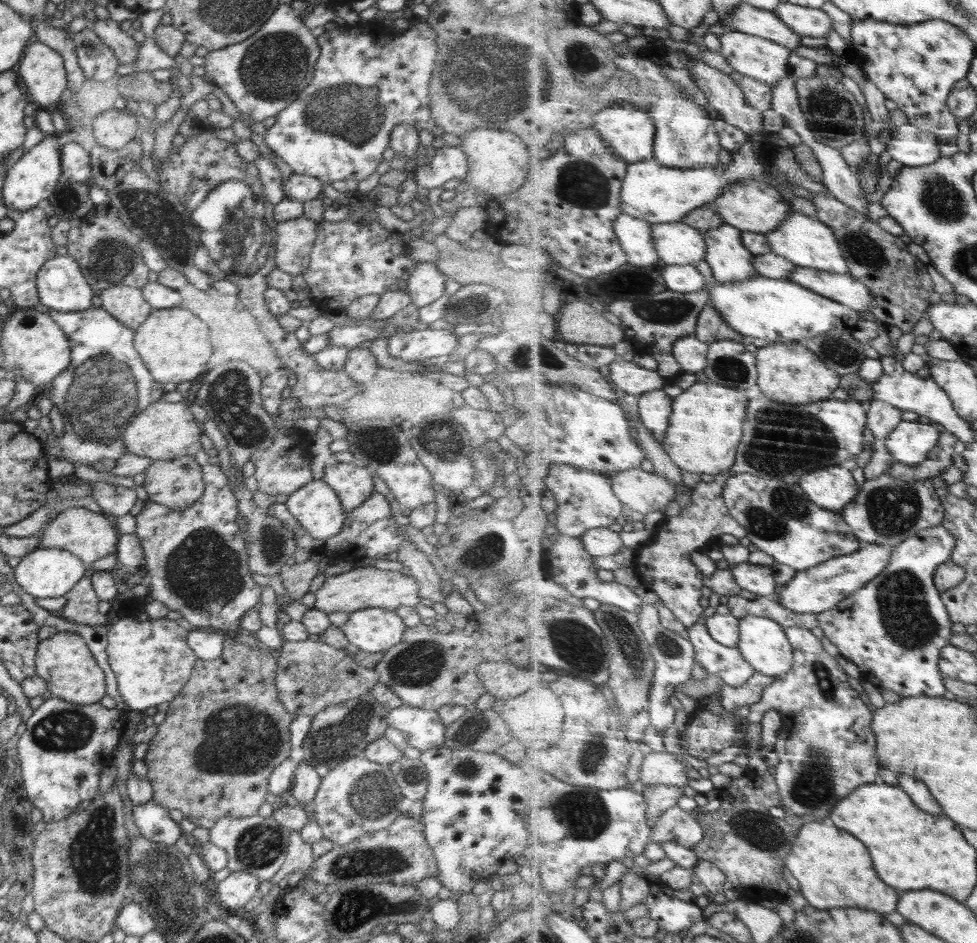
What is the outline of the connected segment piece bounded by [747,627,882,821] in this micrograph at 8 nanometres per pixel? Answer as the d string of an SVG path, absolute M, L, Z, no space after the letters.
M790 628L787 630L788 637L791 638L792 645L795 650L795 665L796 667L788 672L787 675L783 675L782 679L776 680L772 686L768 686L766 688L766 692L764 692L764 696L762 696L762 700L758 702L758 704L754 704L751 706L751 713L748 716L748 723L760 723L764 720L764 716L766 716L766 712L770 712L770 710L776 710L778 713L782 715L782 726L778 731L777 742L775 743L774 750L780 757L780 764L776 769L777 775L776 778L780 783L781 795L783 796L783 806L785 808L789 808L792 812L799 814L800 816L820 816L818 821L822 821L823 819L830 817L833 813L833 810L840 804L838 800L844 800L844 798L848 798L854 790L858 790L860 786L864 786L865 784L872 784L876 782L876 778L878 778L878 772L882 770L882 763L880 763L880 754L878 754L878 743L879 737L873 731L873 720L875 719L875 712L872 712L866 702L860 698L860 692L850 684L850 680L848 680L848 674L846 670L838 664L838 660L830 652L826 652L824 650L824 644L822 644L822 640L820 638L816 638L816 634L812 632L811 629L806 628Z

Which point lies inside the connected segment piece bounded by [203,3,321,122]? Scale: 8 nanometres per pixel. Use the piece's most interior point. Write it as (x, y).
(262, 74)

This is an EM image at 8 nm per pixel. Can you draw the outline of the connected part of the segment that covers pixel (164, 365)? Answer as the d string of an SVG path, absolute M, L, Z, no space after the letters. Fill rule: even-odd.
M184 307L152 309L146 320L135 330L133 343L159 383L179 384L186 380L196 381L206 372L206 362L214 351L210 342L208 325Z

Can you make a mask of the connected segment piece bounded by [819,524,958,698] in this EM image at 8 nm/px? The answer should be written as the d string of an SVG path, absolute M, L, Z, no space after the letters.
M943 524L935 526L934 528L928 528L927 530L920 531L918 535L905 540L902 544L894 547L893 559L890 566L885 570L878 578L871 580L866 587L856 591L854 595L843 600L838 604L836 608L830 611L820 613L820 627L823 628L825 636L836 645L841 652L840 654L848 661L857 665L860 669L861 677L874 684L877 688L886 688L898 693L902 698L913 697L944 697L948 692L948 686L946 685L946 678L940 669L940 662L943 659L944 650L952 645L954 632L952 632L951 613L948 610L947 604L943 599L943 592L937 587L935 583L935 574L938 572L940 566L945 562L953 560L953 552L955 551L958 539L948 530Z

